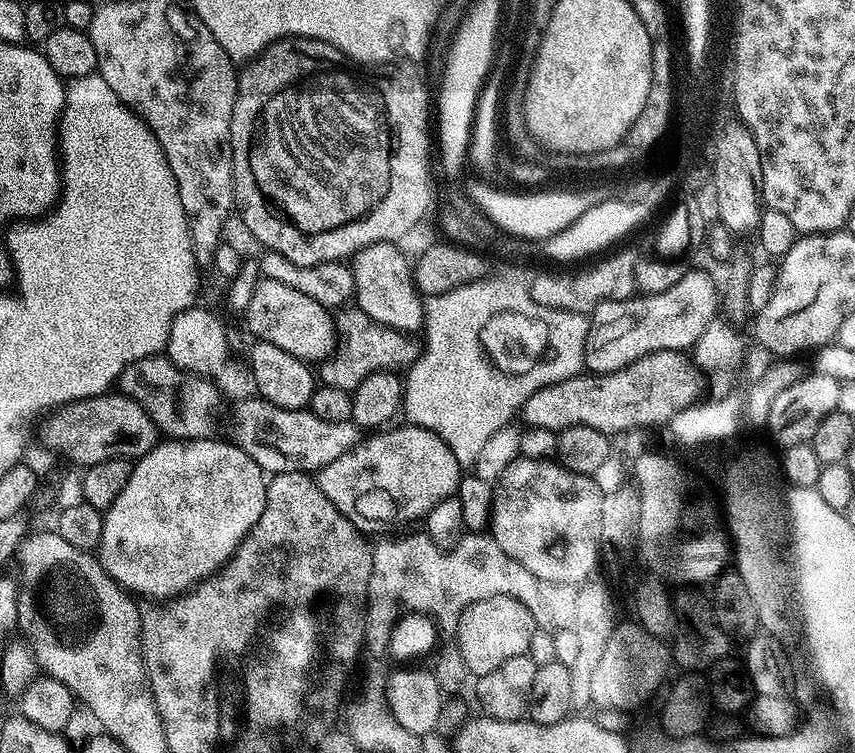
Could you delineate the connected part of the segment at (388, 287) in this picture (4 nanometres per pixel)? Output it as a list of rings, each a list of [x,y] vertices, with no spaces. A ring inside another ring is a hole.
[[[378,242],[366,246],[351,257],[350,267],[354,282],[354,304],[374,322],[382,322],[400,332],[416,334],[424,326],[424,300],[412,282],[410,261],[392,242]]]

